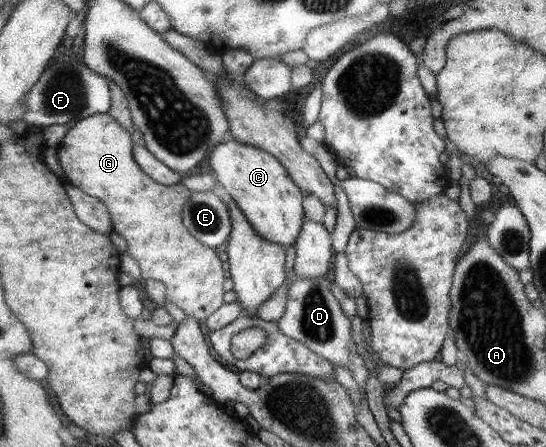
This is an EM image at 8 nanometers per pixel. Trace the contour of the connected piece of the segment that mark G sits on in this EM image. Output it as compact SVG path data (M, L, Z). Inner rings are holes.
M106 112L92 114L71 123L62 142L56 148L56 156L64 176L68 178L68 183L104 204L111 221L111 231L125 241L125 254L139 265L139 276L144 280L154 279L162 282L165 286L165 300L175 304L186 316L192 316L197 321L208 318L223 303L223 294L227 289L224 286L222 262L219 261L214 249L197 242L182 225L182 206L191 192L181 182L163 185L147 177L132 157L133 145L131 134Z

